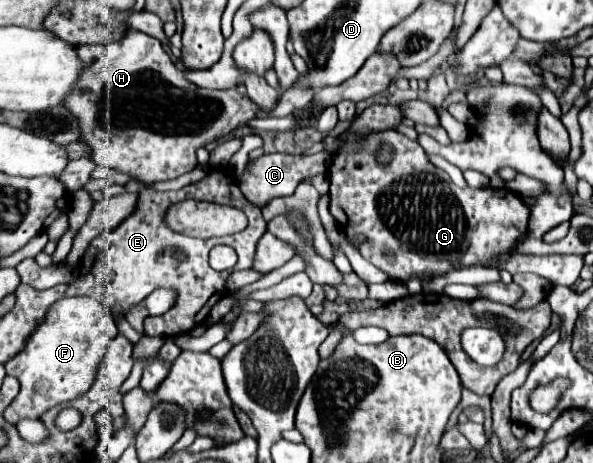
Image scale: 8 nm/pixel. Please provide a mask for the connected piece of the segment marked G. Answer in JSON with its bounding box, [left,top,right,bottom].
[329,129,529,281]

